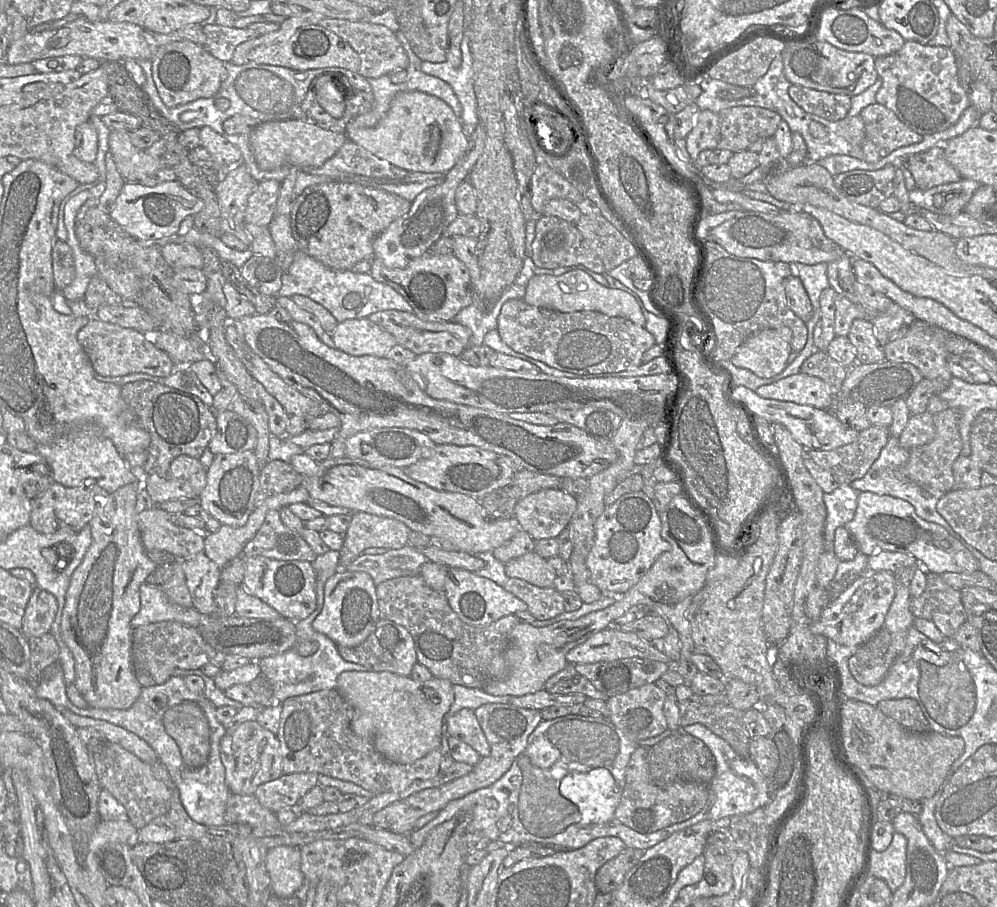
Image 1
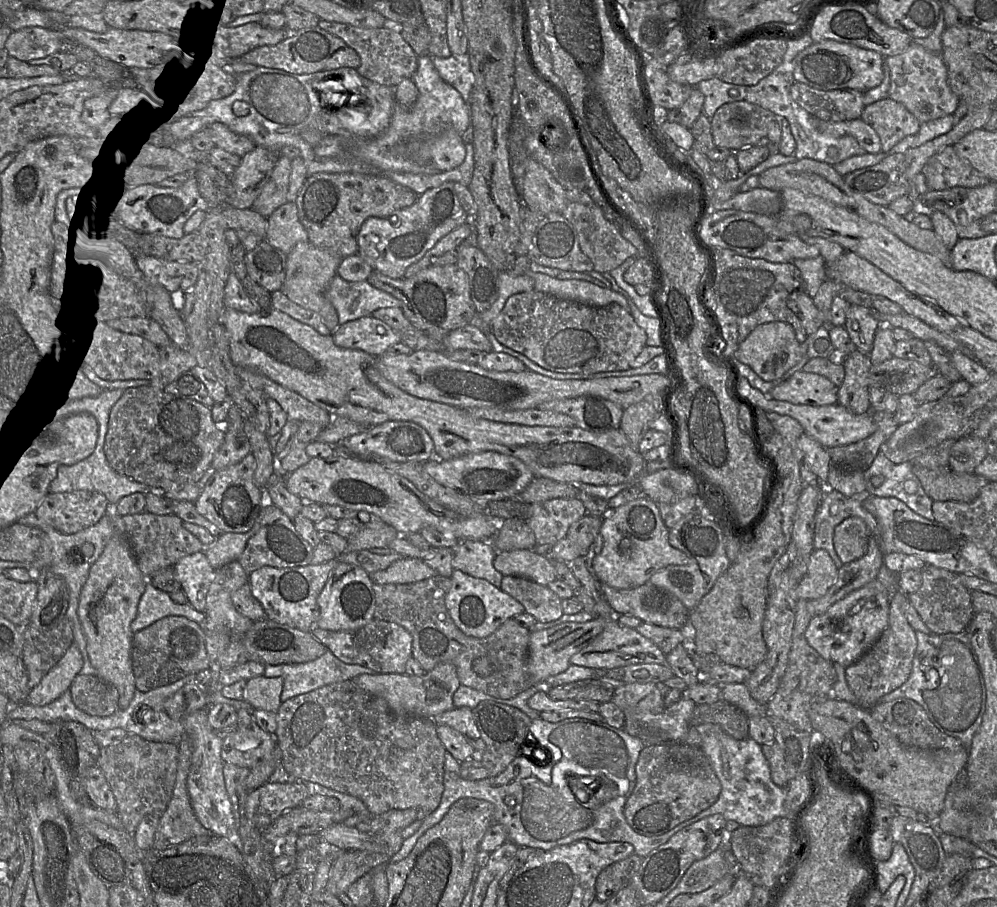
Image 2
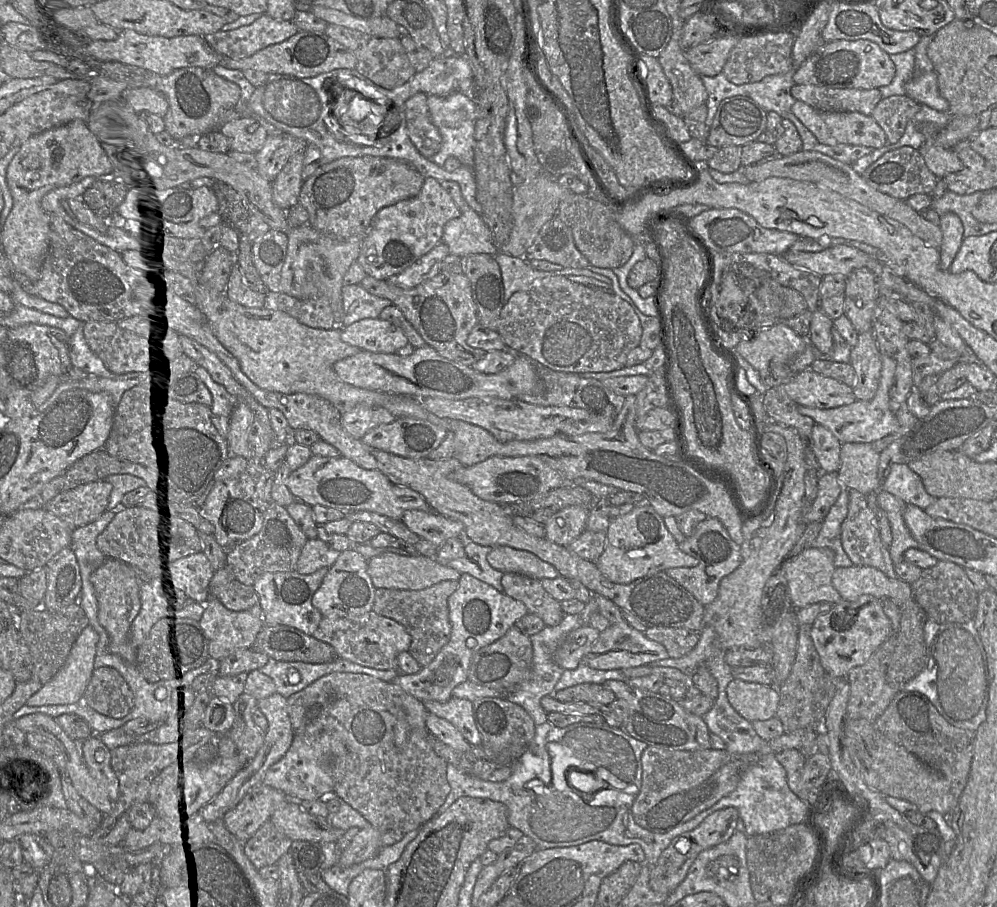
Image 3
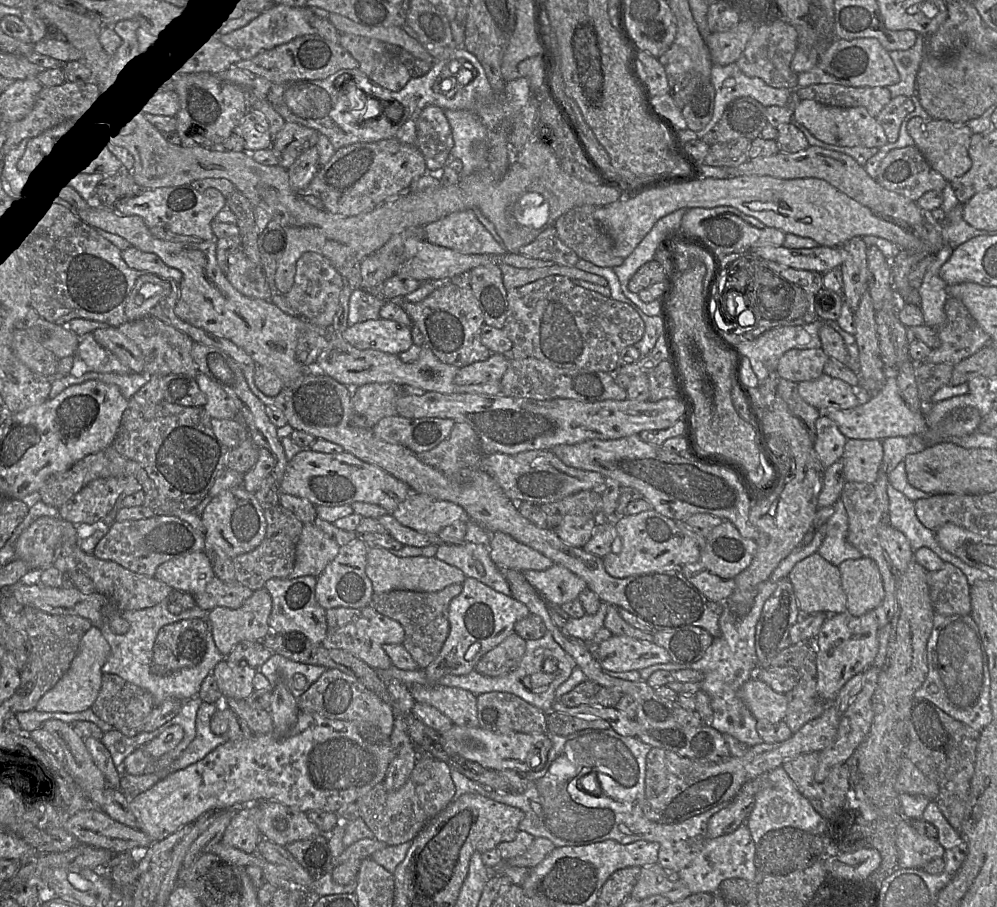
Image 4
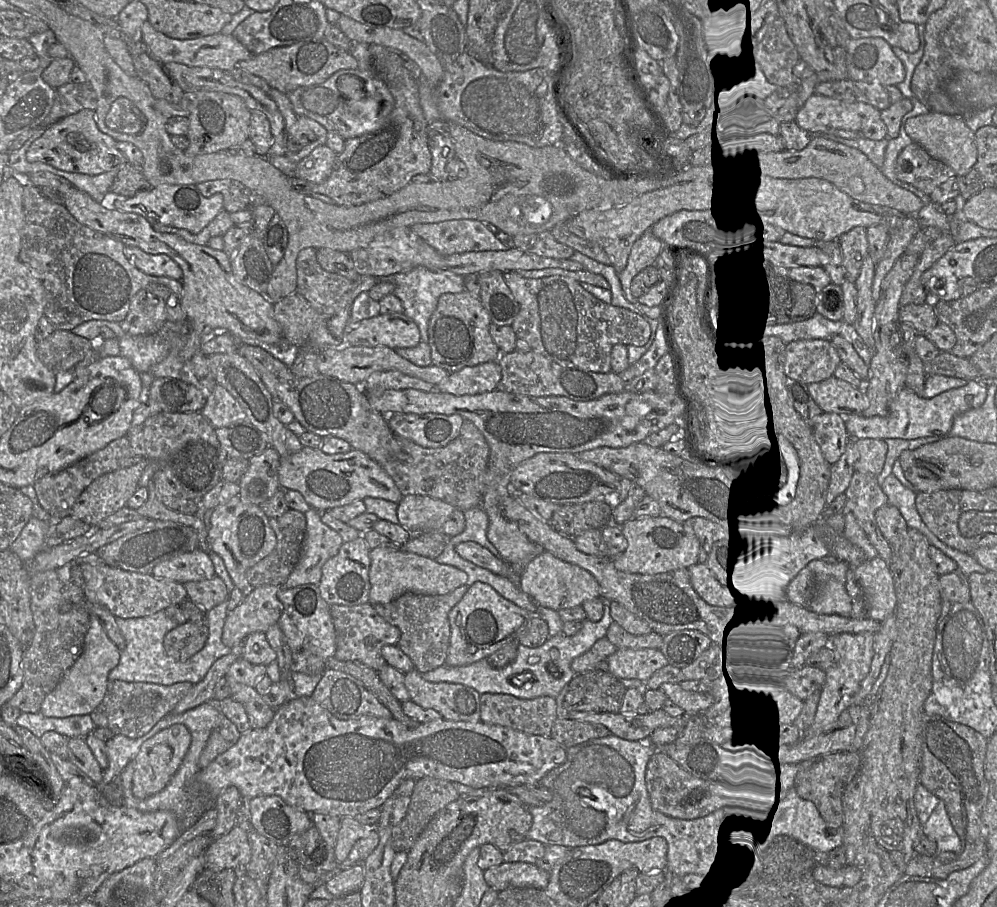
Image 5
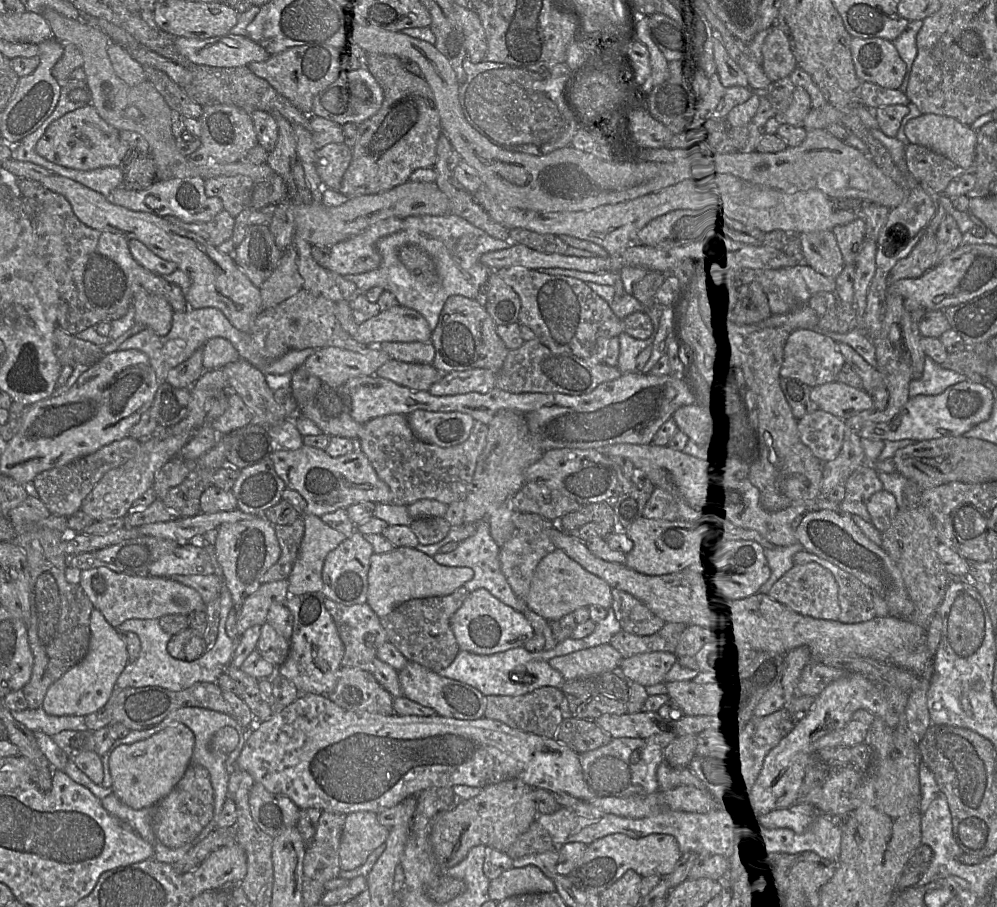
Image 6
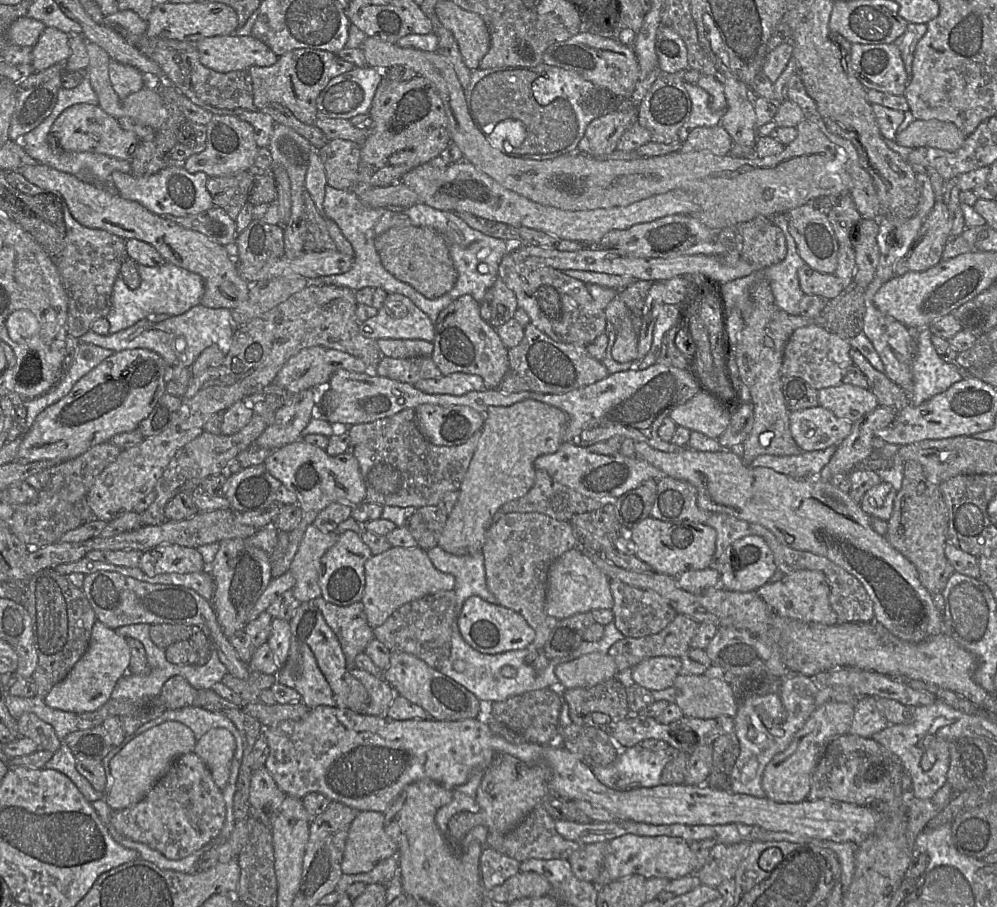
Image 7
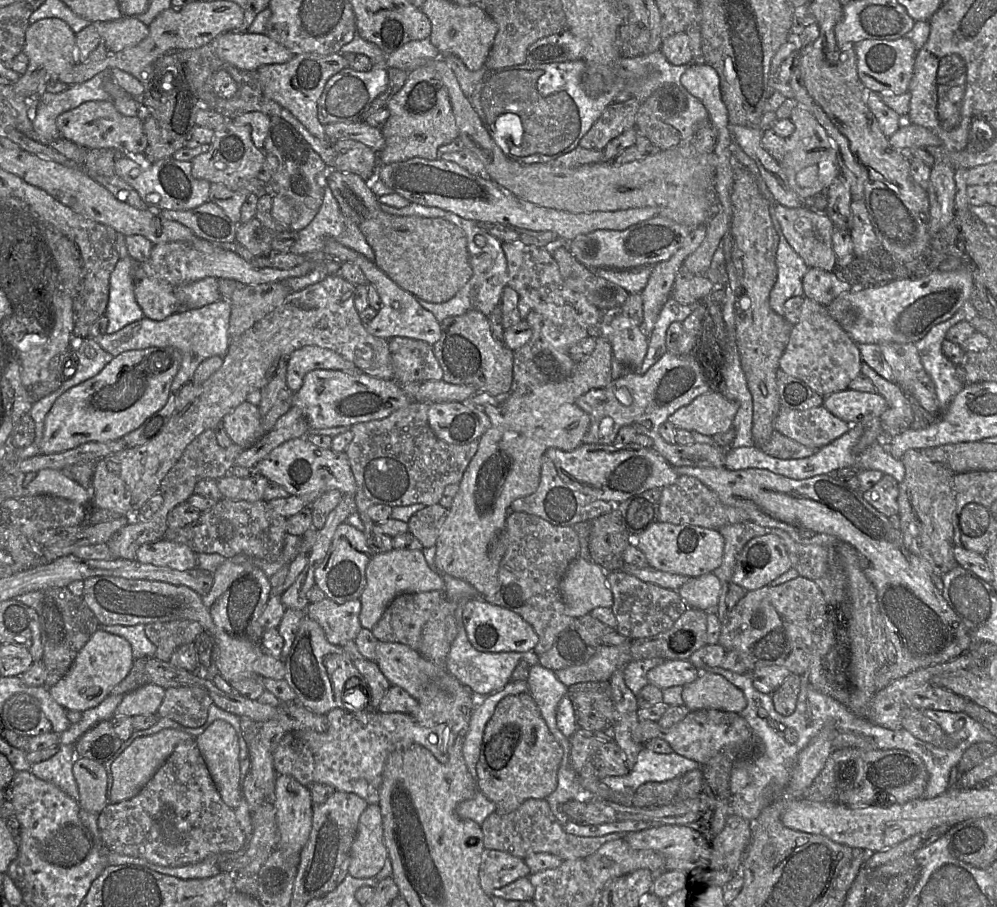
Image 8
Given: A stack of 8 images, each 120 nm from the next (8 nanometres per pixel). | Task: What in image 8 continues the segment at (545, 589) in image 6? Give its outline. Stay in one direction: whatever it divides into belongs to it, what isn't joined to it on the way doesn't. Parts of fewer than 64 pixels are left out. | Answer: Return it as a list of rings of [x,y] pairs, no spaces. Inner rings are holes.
[[[577,557],[565,572],[560,592],[565,613],[573,618],[589,614],[594,608],[613,605],[607,585],[607,572],[591,560]]]

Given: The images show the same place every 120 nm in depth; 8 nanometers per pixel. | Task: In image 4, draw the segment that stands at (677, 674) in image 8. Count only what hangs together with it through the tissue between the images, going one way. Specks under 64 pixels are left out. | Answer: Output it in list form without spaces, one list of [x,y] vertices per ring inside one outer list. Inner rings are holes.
[[[611,635],[602,641],[595,651],[595,659],[603,669],[613,672],[639,671],[671,662],[663,647],[625,635]]]

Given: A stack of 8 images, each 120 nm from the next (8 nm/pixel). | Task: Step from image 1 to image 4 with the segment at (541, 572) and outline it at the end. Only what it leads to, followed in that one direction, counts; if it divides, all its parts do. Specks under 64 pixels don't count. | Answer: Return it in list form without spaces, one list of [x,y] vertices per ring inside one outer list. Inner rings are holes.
[[[494,532],[490,535],[489,553],[499,570],[542,571],[554,564],[545,555],[504,532]]]

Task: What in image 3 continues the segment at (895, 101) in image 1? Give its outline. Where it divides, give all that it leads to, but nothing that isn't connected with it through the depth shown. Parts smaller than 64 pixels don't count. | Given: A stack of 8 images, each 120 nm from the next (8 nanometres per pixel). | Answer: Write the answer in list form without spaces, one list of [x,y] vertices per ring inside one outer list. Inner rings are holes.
[[[914,66],[914,76],[905,84],[905,95],[937,111],[948,112],[949,110],[948,101],[939,93],[937,74],[934,70],[918,73]]]

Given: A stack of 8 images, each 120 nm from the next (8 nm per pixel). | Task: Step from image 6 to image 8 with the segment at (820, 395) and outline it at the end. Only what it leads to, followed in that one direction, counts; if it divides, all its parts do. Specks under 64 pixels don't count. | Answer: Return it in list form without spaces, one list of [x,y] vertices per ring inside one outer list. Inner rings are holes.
[[[847,388],[824,396],[823,406],[850,425],[867,424],[886,410],[887,402],[877,392],[869,393]]]

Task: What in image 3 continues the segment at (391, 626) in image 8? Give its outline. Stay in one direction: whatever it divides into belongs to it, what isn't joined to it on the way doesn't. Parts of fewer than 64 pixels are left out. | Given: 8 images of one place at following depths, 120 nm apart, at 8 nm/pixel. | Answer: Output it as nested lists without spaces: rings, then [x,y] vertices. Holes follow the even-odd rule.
[[[457,580],[441,581],[422,590],[376,588],[372,611],[404,626],[411,636],[408,652],[421,667],[425,667],[450,639],[448,598],[457,588]]]

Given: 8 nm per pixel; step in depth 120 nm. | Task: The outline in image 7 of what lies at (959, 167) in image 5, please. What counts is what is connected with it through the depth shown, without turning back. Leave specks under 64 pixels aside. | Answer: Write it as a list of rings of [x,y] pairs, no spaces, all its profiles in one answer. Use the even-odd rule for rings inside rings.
[[[914,120],[895,138],[903,147],[915,149],[931,147],[948,152],[958,150],[966,136],[951,122],[940,120]]]

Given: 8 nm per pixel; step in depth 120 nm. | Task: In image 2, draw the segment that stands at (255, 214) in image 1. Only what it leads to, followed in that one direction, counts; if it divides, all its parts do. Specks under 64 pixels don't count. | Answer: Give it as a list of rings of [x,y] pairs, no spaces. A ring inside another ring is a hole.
[[[287,155],[277,157],[268,182],[251,207],[261,216],[268,218],[277,208],[288,202],[291,162],[292,159]]]

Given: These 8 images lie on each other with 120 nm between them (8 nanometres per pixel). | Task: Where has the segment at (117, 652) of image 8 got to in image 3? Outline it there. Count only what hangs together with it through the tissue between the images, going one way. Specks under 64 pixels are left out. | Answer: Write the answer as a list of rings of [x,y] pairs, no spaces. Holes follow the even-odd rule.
[[[89,624],[74,642],[63,666],[26,705],[52,706],[81,701],[94,671],[97,643],[98,634]]]

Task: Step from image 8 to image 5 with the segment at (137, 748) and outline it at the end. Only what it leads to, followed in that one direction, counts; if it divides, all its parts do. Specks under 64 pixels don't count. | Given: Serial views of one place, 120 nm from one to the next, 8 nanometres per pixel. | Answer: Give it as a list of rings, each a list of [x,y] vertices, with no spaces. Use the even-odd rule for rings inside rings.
[[[183,724],[164,728],[147,739],[133,758],[132,792],[138,799],[145,799],[161,791],[180,767],[191,743],[191,733]]]

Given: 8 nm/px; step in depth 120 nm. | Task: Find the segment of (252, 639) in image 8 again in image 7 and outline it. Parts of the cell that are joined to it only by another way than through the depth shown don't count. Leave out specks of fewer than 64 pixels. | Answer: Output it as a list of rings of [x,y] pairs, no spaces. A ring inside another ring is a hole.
[[[240,538],[220,542],[219,550],[210,566],[214,581],[211,603],[227,638],[244,629],[248,614],[272,579],[271,570],[270,555],[264,550]]]

